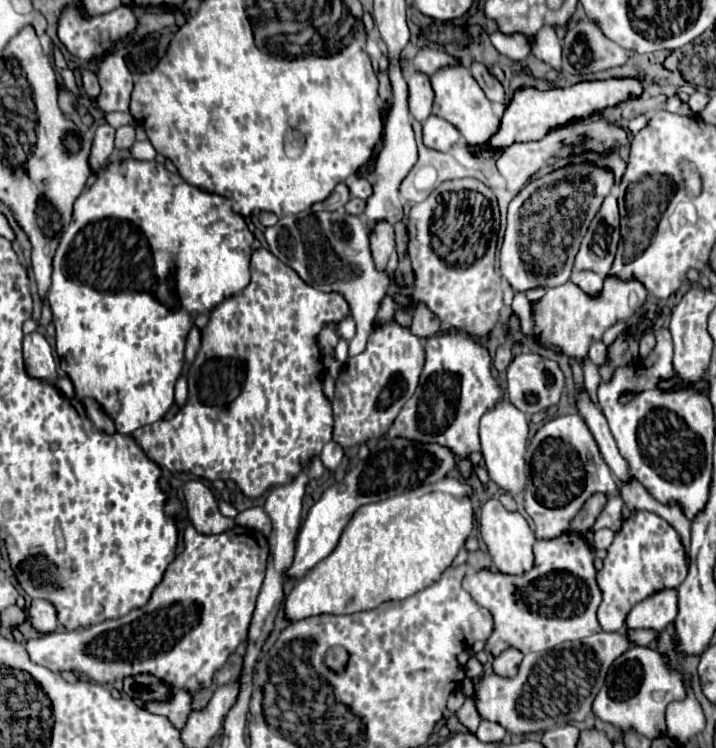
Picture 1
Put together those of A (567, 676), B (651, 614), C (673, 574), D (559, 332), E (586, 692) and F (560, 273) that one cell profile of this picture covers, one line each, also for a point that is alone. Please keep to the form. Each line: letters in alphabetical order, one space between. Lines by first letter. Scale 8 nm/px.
A E
B
C
D
F

